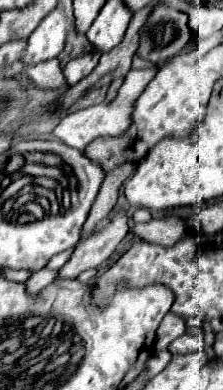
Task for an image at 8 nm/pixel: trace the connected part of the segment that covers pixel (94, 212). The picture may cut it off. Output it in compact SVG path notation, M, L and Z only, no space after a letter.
M125 164L125 166L117 168L113 174L109 174L109 176L105 178L105 182L103 182L103 186L101 186L101 190L99 190L99 196L97 196L93 208L91 208L91 214L89 214L89 218L87 218L83 225L79 244L83 244L83 241L89 238L93 233L95 224L101 222L101 220L109 214L109 210L111 210L111 208L115 206L115 202L117 202L117 192L119 192L121 184L123 184L133 172L135 172L135 164Z

